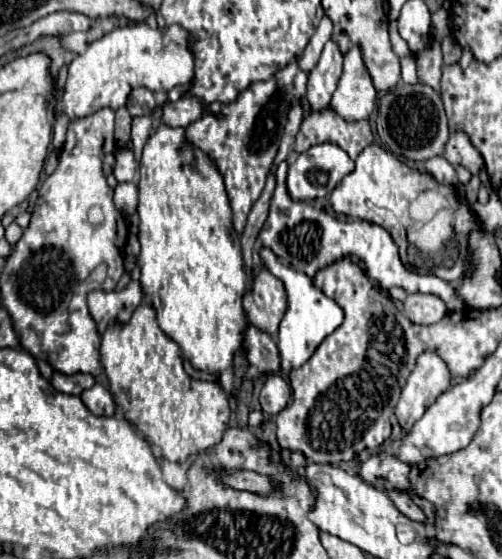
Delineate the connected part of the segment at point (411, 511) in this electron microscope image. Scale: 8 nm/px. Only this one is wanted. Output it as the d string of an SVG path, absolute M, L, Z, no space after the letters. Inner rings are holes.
M389 491L389 497L391 497L391 501L395 503L395 507L405 515L405 517L409 517L411 521L419 521L419 523L427 523L427 517L425 517L425 513L409 499L409 495L407 493L399 493L399 491Z

